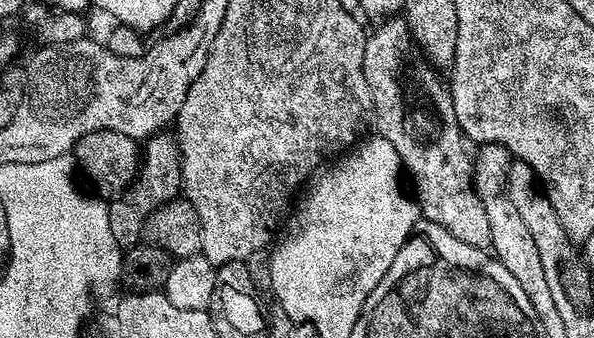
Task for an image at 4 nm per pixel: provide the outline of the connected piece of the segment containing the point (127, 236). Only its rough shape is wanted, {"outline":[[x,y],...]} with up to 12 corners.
{"outline":[[159,132],[140,150],[138,175],[107,205],[112,237],[142,241],[156,208],[179,197],[178,139]]}

